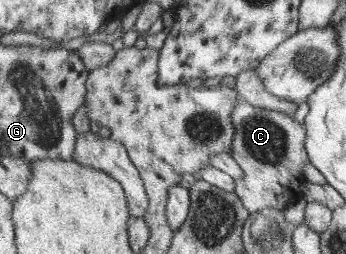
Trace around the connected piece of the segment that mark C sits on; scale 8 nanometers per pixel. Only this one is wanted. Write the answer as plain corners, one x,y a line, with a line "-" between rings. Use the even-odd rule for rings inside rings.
241,100
233,106
230,120
234,131
229,154
244,173
243,177
234,180
233,193
248,213
281,211
305,183
301,174
301,167
308,161
304,129
289,114
253,107

